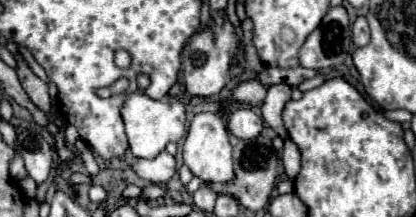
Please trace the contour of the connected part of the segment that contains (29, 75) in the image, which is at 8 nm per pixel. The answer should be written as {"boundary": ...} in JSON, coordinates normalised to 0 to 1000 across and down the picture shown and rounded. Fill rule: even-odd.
{"boundary":[[[38,249],[38,286],[43,286],[38,341],[43,341],[48,378],[53,378],[53,406],[63,415],[63,433],[77,452],[77,470],[82,470],[96,507],[106,507],[111,525],[120,525],[123,452],[120,433],[115,433],[115,387],[111,387],[106,369],[96,369],[96,359],[72,323],[67,286],[63,286],[48,249]]]}

